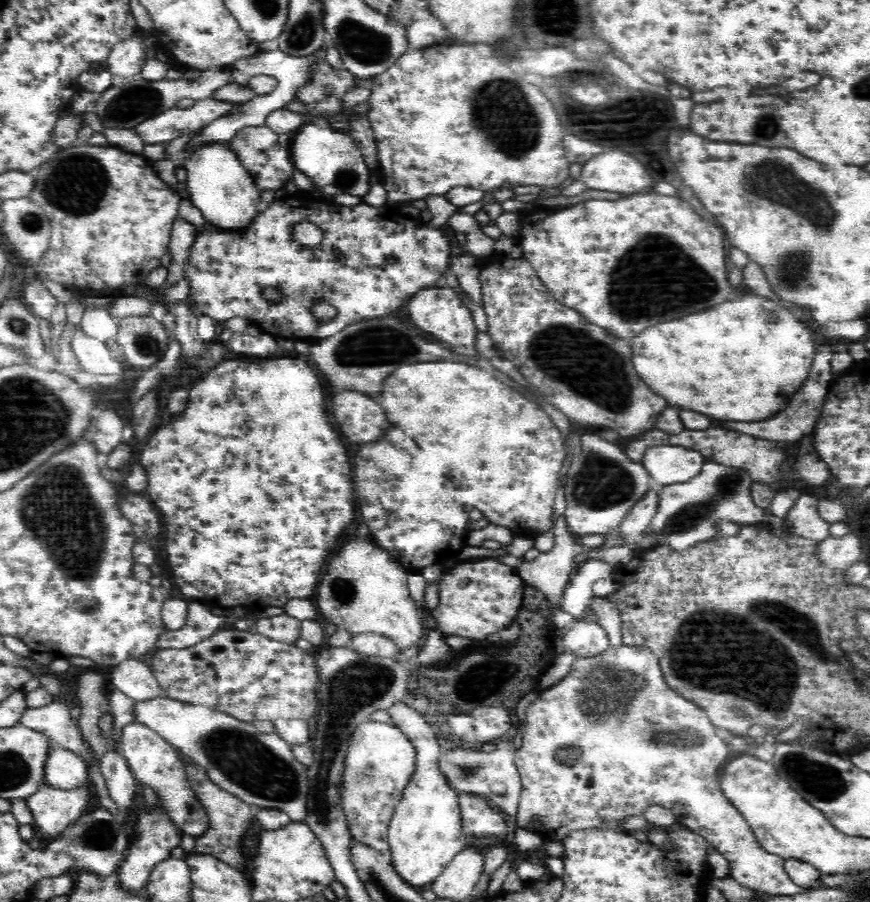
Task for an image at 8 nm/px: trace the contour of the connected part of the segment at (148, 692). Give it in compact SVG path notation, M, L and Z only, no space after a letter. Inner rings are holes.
M139 658L117 664L112 672L111 682L126 696L138 702L160 697L163 694L152 670Z

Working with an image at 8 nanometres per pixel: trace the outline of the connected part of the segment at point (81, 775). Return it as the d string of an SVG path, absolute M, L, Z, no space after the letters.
M52 745L44 766L45 784L56 789L80 788L88 783L88 768L82 756L73 750Z

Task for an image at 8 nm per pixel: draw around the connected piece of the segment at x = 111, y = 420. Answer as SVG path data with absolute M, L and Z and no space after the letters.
M104 410L99 414L96 422L96 432L94 432L92 440L94 440L93 445L102 458L111 453L116 446L122 444L124 426L124 419L112 410Z

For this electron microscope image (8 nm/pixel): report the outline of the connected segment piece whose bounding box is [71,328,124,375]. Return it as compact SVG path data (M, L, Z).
M81 328L74 332L71 343L80 365L89 373L120 375L124 371L121 360L114 360L109 355L106 343L86 335Z

